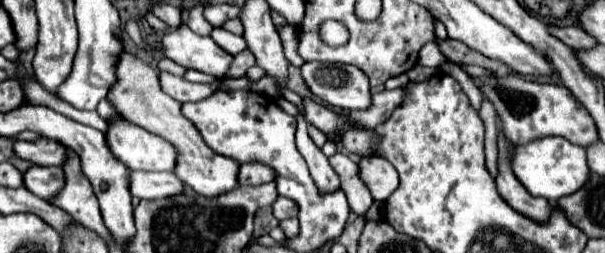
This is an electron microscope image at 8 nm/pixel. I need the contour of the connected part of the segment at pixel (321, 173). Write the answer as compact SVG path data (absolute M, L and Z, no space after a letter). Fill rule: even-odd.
M278 100L278 106L296 118L298 122L298 132L296 132L296 148L302 154L302 158L308 164L308 172L312 176L312 180L318 184L320 192L332 192L340 188L340 180L336 176L336 172L332 170L332 166L328 164L328 158L322 154L322 150L312 142L310 134L308 134L308 122L304 120L304 114L300 112L300 108L288 100Z

